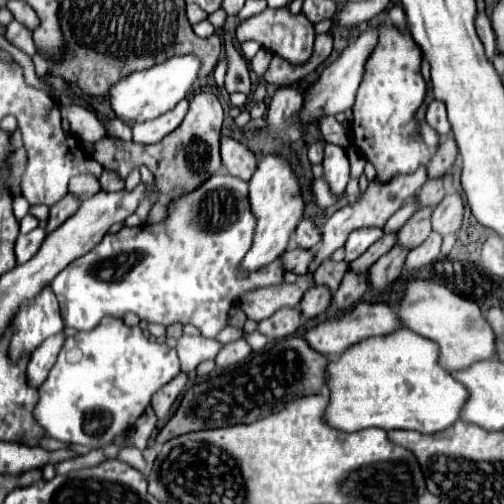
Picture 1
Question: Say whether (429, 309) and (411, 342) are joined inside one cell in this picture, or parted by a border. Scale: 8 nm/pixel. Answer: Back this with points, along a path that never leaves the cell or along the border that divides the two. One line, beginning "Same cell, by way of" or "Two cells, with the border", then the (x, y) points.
Two cells, with the border (404, 328), (411, 329), (411, 331), (438, 343), (441, 365), (452, 372)

